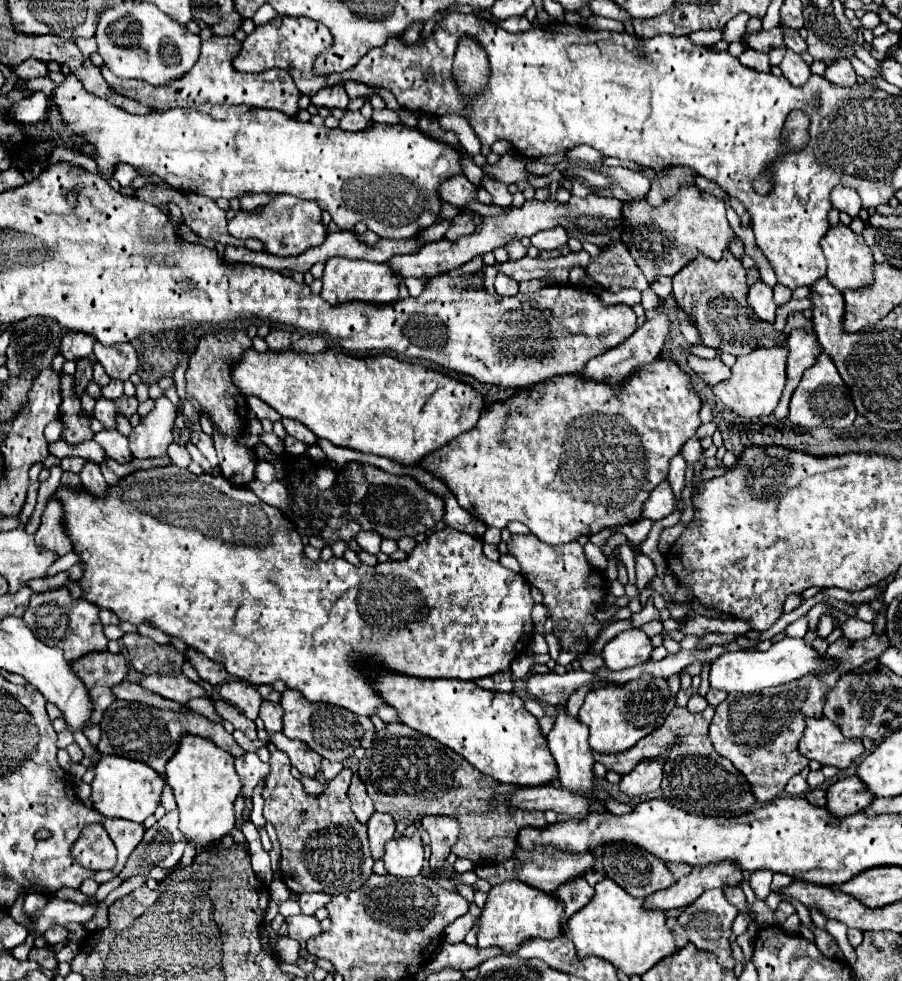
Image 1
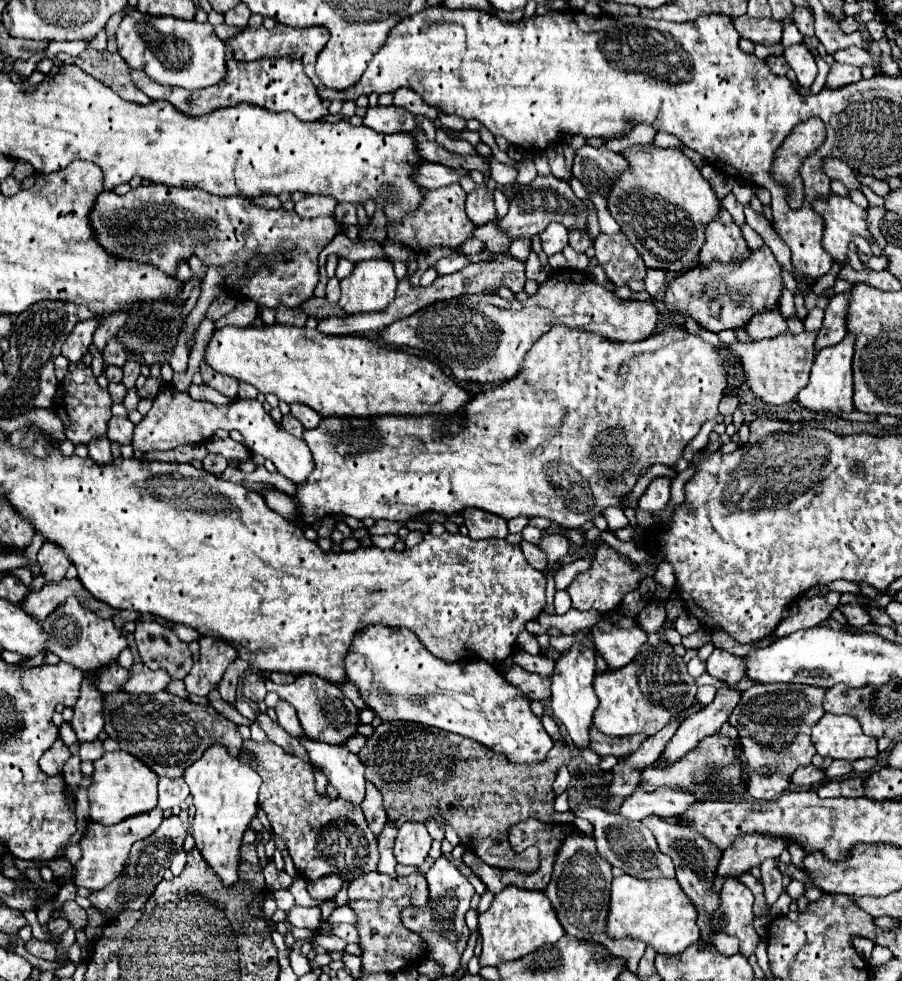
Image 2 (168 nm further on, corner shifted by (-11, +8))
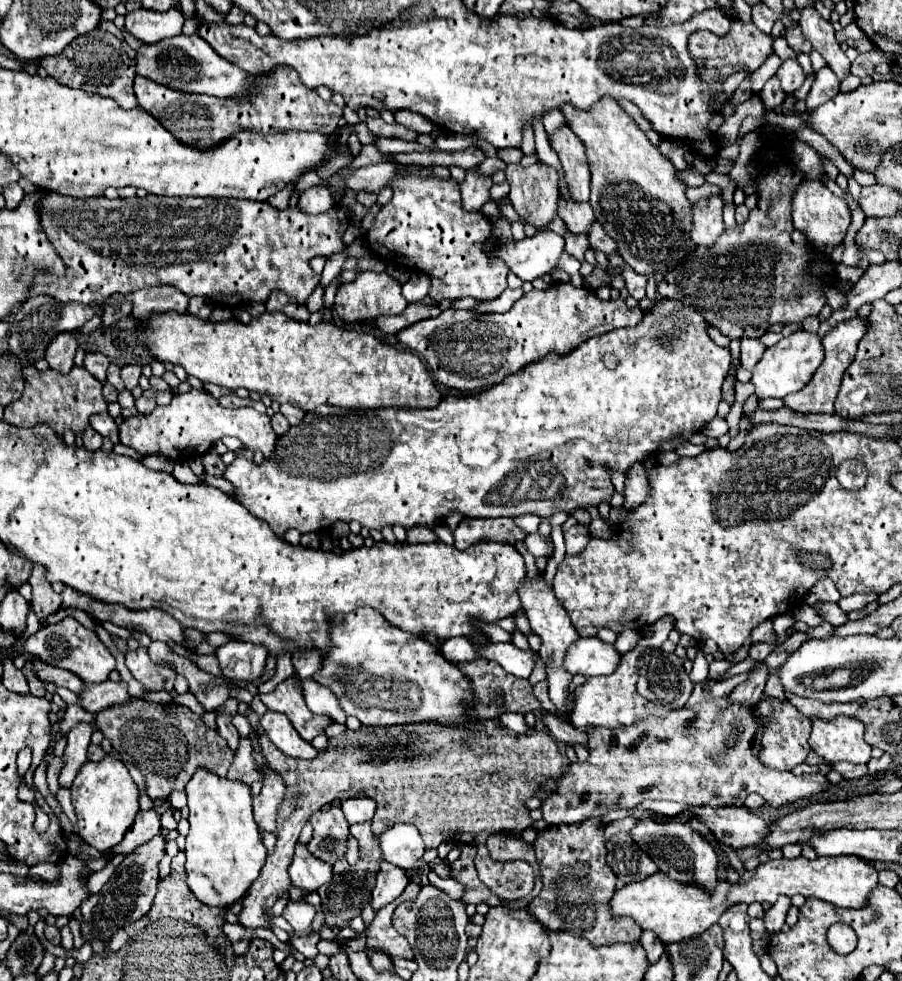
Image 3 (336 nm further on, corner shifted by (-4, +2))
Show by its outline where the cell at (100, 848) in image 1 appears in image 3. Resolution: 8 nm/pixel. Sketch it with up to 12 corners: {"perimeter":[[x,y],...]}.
{"perimeter":[[114,756],[86,762],[72,786],[84,842],[116,846],[140,792]]}

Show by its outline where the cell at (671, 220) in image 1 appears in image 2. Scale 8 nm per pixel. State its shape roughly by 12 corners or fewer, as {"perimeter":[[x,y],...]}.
{"perimeter":[[625,148],[609,212],[647,268],[693,268],[721,208],[679,148]]}

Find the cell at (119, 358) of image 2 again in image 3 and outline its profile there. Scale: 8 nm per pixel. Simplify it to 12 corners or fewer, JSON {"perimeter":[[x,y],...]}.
{"perimeter":[[88,352],[86,368],[98,382],[106,380],[108,360],[104,354]]}

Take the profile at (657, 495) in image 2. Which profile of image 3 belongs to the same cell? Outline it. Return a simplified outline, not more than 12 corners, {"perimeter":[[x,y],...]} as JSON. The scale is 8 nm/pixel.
{"perimeter":[[642,464],[630,468],[624,508],[646,502],[650,484]]}

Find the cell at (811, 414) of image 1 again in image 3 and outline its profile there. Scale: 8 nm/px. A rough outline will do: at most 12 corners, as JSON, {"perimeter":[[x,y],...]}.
{"perimeter":[[866,320],[842,322],[822,338],[814,378],[784,398],[796,412],[834,414],[842,376]]}

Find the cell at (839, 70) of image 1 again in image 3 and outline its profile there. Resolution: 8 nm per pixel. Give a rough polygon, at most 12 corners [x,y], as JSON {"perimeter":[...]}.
{"perimeter":[[826,66],[816,72],[806,106],[814,110],[840,92],[840,80]]}

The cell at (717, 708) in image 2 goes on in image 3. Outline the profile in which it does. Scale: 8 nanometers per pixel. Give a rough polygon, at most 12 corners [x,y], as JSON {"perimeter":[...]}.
{"perimeter":[[758,668],[730,692],[732,704],[760,702],[768,668]]}

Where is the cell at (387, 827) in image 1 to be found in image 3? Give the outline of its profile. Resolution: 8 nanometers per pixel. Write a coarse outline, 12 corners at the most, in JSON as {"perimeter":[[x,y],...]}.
{"perimeter":[[382,860],[372,890],[378,910],[408,886],[406,872]]}

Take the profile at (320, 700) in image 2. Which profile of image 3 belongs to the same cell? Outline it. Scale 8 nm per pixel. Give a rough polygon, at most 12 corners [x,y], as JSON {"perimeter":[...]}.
{"perimeter":[[284,680],[260,694],[268,710],[286,714],[300,738],[312,742],[330,716],[308,710],[302,684]]}

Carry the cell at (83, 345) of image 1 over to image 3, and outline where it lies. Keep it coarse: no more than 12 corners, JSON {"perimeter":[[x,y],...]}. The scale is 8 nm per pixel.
{"perimeter":[[72,332],[58,334],[48,350],[50,368],[66,374],[78,348]]}

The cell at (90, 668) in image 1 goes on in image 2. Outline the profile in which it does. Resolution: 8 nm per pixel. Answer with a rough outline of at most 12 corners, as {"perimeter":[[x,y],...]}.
{"perimeter":[[85,676],[71,726],[79,744],[103,730],[101,692]]}

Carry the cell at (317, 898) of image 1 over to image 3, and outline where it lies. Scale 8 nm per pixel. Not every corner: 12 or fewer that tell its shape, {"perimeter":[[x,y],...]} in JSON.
{"perimeter":[[302,844],[288,872],[292,886],[316,892],[332,882],[332,866]]}

